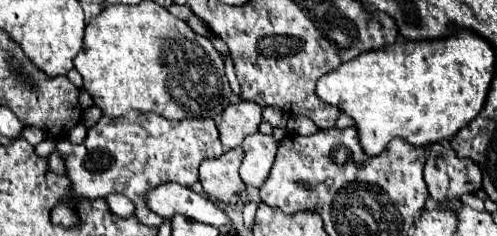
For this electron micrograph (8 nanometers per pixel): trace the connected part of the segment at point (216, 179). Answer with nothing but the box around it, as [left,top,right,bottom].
[199,147,247,205]

